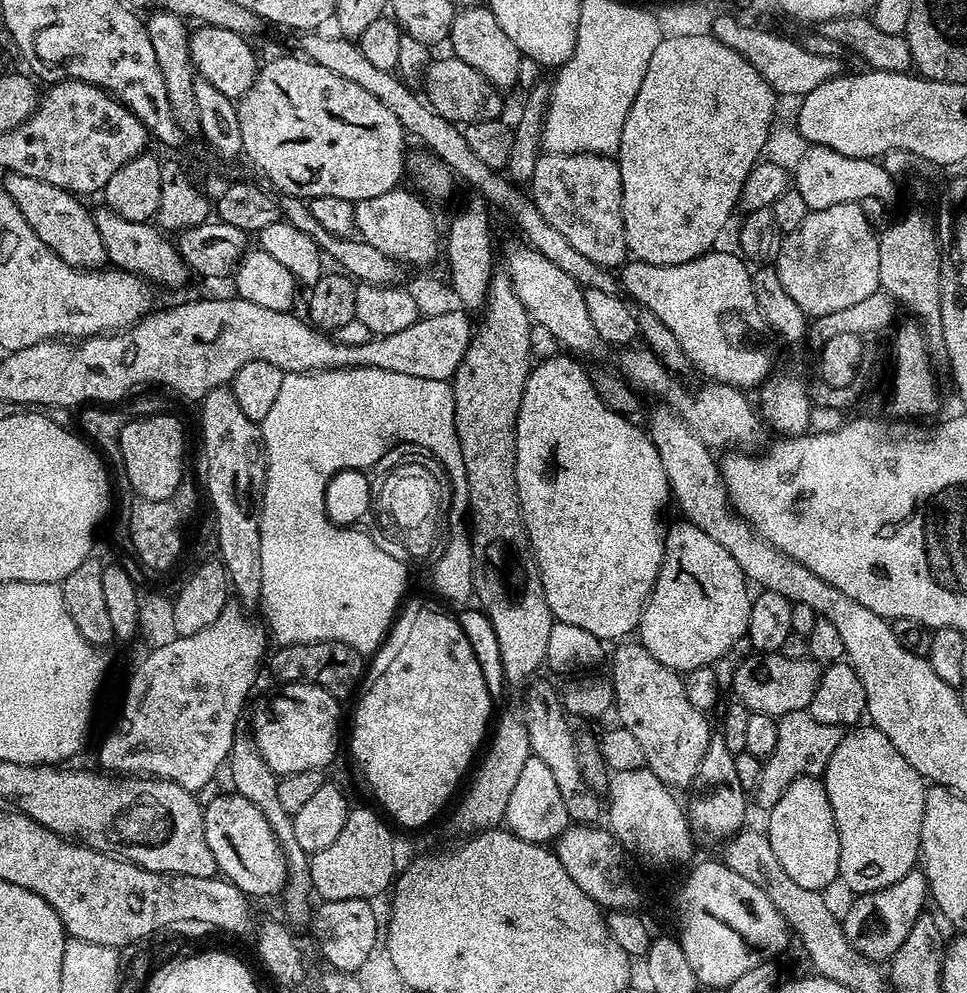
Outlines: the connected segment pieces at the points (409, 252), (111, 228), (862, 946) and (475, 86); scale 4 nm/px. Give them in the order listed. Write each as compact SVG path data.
M397 186L386 194L378 194L378 198L355 201L355 205L359 239L374 246L374 250L382 250L382 254L397 264L413 264L416 268L422 268L418 270L424 270L427 264L435 262L436 255L441 255L442 232L436 229L436 220L427 208L429 205L415 191L407 192L404 186Z
M106 206L93 211L95 226L102 237L109 263L124 272L134 273L153 286L180 288L190 277L188 263L180 257L173 241L155 223L129 222L119 218Z
M913 870L907 872L901 880L890 886L886 886L882 890L859 893L853 900L856 901L849 906L848 913L843 913L842 916L846 938L852 943L854 950L858 950L867 960L888 962L891 961L893 954L898 950L898 946L902 946L902 942L906 942L906 934L910 934L910 926L914 926L914 922L925 911L924 903L929 903L928 880L923 871Z
M448 54L445 60L433 59L425 68L422 77L423 95L428 107L457 126L473 124L479 120L499 120L504 108L501 89L496 88L474 66L466 66L458 57Z

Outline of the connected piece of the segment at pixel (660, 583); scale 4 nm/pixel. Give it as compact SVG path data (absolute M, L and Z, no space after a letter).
M679 523L663 533L662 566L640 619L638 640L650 655L662 662L662 666L686 674L690 670L715 665L715 660L722 659L740 639L743 641L747 637L753 597L750 592L748 596L749 581L726 546L718 546L718 542L714 542L710 534L698 530L698 526Z

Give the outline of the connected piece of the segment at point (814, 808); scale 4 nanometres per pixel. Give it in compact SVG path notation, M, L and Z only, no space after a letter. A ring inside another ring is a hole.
M803 776L790 786L786 794L778 798L773 808L767 809L768 828L766 835L782 870L806 890L824 892L840 875L840 843L834 822L834 810L824 789L823 779Z

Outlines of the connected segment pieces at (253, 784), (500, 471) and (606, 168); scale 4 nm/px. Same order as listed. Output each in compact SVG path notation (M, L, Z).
M240 734L232 741L232 749L228 751L228 761L226 773L232 779L231 791L237 796L246 798L246 802L254 802L254 806L262 812L262 818L272 828L272 833L276 836L276 841L280 843L280 849L284 855L284 860L288 863L288 880L284 884L282 901L284 900L283 915L287 917L293 925L309 923L314 912L314 904L308 901L308 896L312 892L312 879L310 878L309 853L298 846L294 839L294 826L292 825L292 813L287 812L281 805L278 798L278 777L274 770L266 766L266 758L260 756L260 751L251 735Z
M506 274L493 275L487 300L482 307L483 314L456 375L450 381L454 398L454 422L458 442L462 446L462 466L466 470L468 487L472 553L470 588L474 593L474 600L476 596L475 603L488 616L494 633L497 634L505 681L509 685L524 686L539 673L536 671L540 664L542 668L546 661L546 646L550 642L550 630L554 623L552 611L546 602L546 590L542 590L542 578L538 574L536 559L528 544L516 485L516 419L528 374L534 367L534 357L530 350L533 323L526 314L526 306L518 302L518 294L514 294L514 286Z
M545 153L528 181L530 195L550 226L600 268L621 267L629 257L619 163L592 153Z

